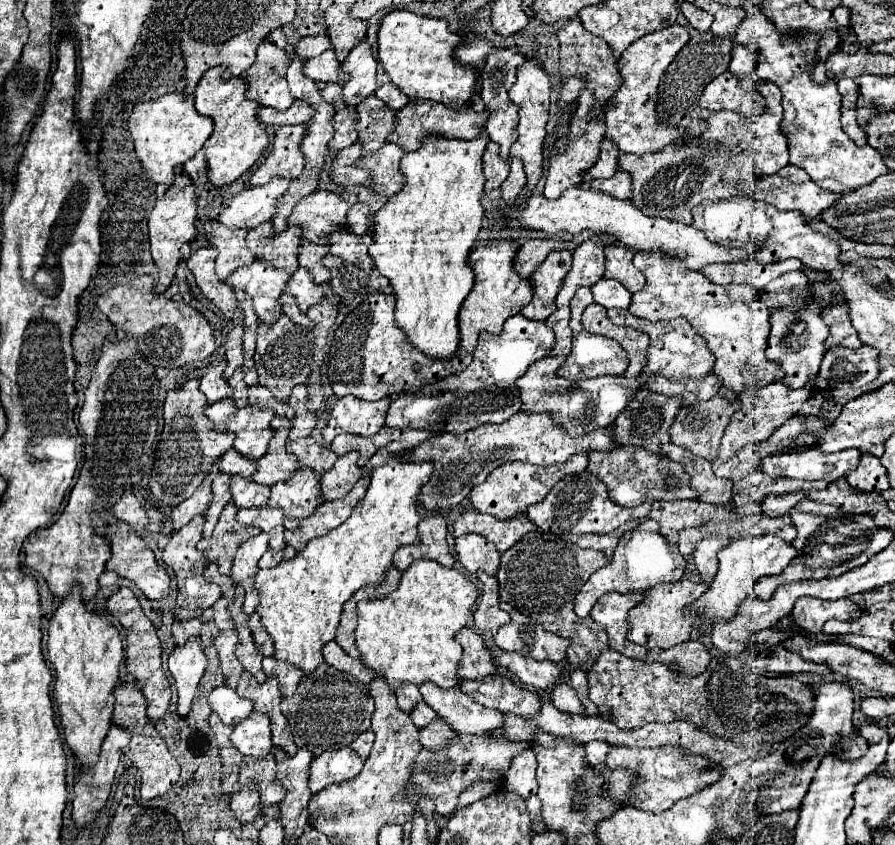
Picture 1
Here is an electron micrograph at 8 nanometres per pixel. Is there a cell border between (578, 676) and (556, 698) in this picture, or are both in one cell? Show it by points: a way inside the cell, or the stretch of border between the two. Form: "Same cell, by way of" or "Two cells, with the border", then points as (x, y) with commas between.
Two cells, with the border (566, 679), (575, 688), (581, 702), (587, 707), (588, 715)

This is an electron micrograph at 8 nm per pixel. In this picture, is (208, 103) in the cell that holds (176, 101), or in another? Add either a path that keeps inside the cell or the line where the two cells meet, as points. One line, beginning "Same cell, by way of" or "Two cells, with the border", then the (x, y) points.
Two cells, with the border (194, 94), (195, 110), (203, 116), (208, 116), (214, 122), (213, 133), (204, 143), (203, 148)

